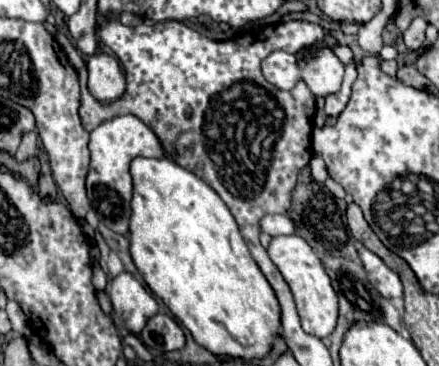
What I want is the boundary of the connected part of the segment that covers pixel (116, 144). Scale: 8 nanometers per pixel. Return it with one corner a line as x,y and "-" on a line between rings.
119,116
103,122
91,132
91,166
87,174
87,196
93,210
109,230
129,236
129,218
131,218
131,196
133,180
129,174
129,164
137,156
145,158
163,158
163,148
159,138
149,126
145,126
137,116

